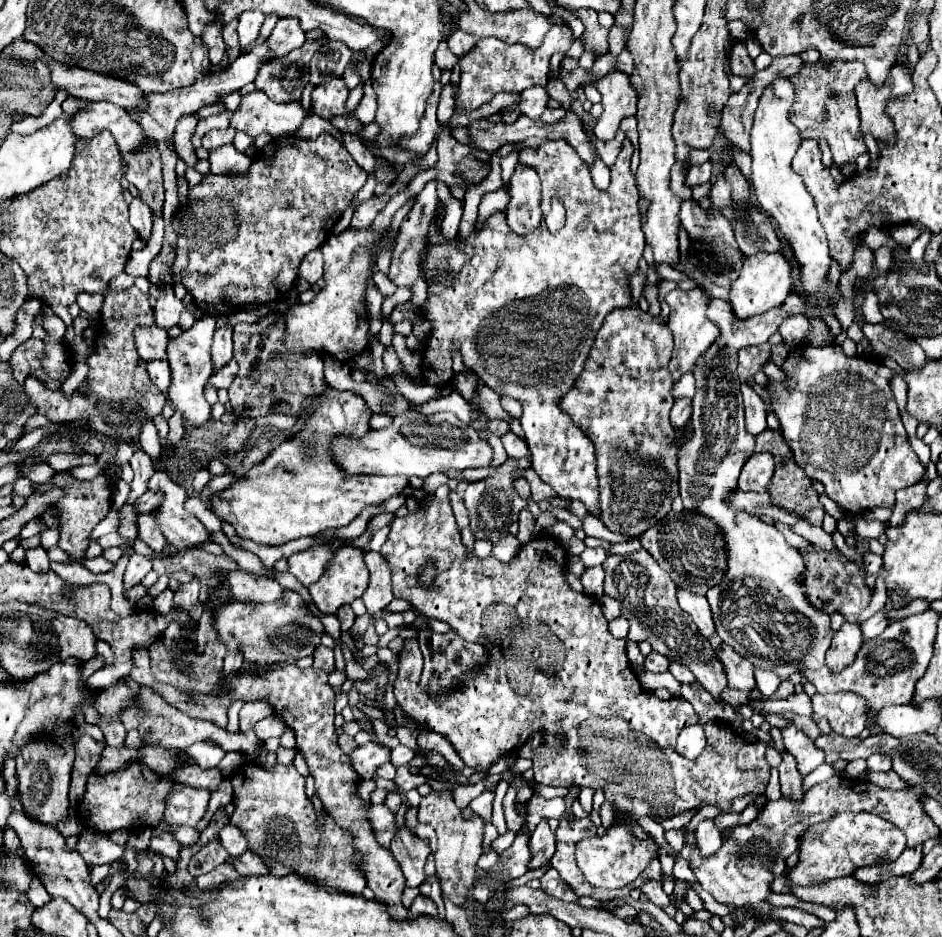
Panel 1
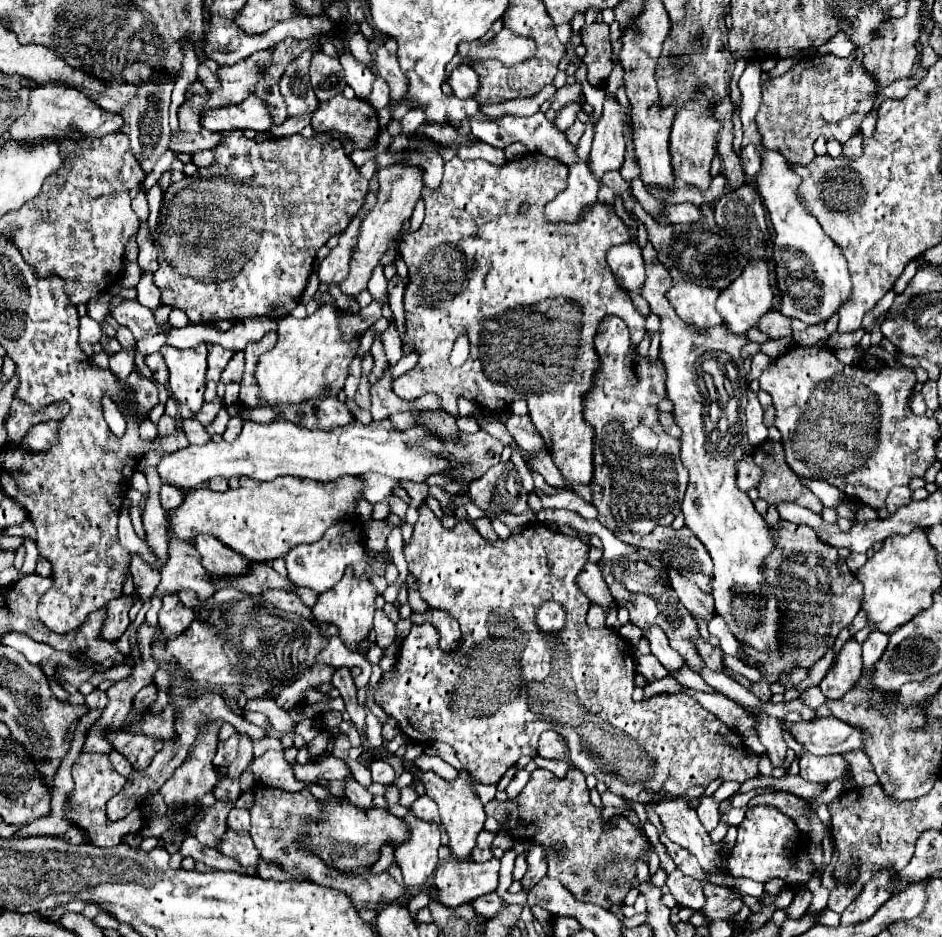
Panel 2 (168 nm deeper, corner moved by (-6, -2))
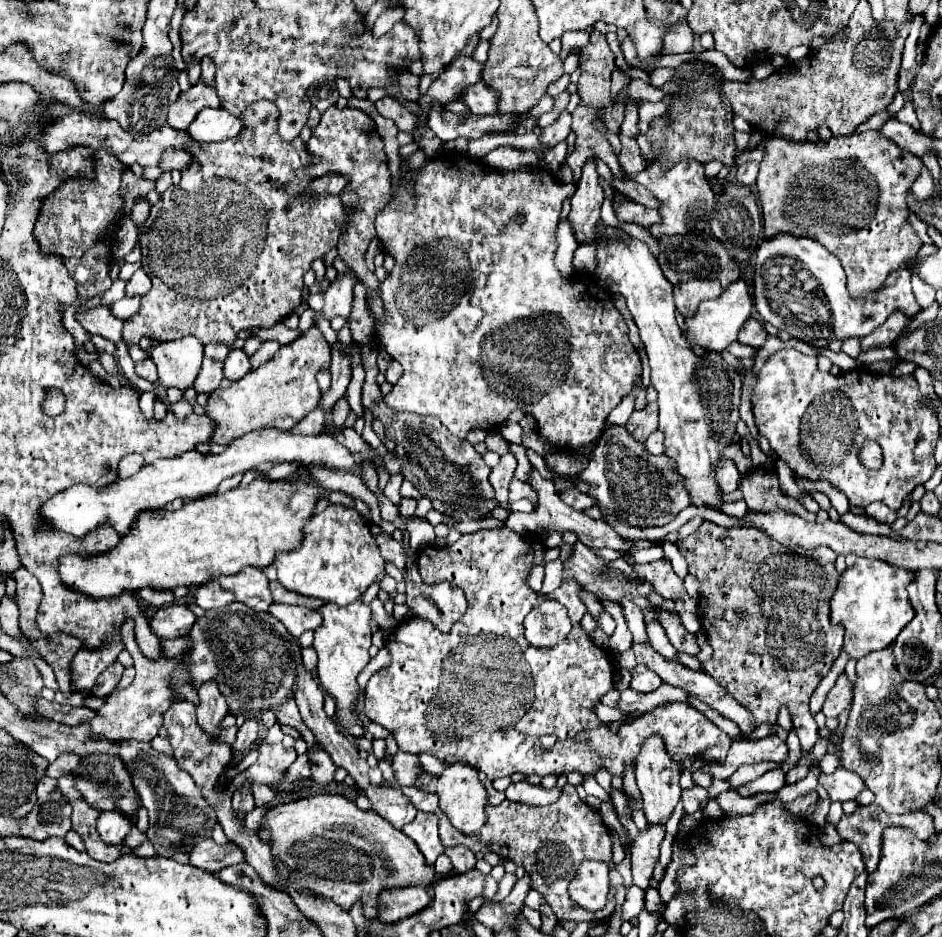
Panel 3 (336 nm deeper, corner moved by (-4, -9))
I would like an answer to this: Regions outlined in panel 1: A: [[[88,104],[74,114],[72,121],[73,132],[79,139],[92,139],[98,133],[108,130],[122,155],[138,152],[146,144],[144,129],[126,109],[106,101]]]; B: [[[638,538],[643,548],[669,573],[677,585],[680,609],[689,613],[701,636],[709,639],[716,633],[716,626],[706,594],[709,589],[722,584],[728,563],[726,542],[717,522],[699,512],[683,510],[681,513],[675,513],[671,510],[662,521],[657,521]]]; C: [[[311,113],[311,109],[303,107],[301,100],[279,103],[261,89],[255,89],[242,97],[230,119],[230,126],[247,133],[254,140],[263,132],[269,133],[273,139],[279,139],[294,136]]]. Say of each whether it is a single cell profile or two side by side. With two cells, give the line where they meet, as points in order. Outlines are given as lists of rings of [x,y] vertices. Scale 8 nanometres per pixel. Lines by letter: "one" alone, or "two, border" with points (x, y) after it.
A: one
B: two, border (677, 588), (688, 588), (705, 596)
C: one

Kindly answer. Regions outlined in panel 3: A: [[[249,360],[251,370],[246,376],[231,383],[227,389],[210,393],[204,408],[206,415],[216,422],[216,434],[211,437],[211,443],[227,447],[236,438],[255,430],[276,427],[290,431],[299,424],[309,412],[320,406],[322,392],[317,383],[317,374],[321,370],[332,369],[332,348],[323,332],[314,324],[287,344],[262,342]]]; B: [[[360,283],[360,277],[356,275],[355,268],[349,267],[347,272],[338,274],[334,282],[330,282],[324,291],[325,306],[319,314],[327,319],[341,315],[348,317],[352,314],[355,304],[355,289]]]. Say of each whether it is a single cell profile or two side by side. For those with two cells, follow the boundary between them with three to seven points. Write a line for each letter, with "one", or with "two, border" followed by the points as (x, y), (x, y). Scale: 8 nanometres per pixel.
A: two, border (280, 345), (271, 357), (251, 369)
B: one

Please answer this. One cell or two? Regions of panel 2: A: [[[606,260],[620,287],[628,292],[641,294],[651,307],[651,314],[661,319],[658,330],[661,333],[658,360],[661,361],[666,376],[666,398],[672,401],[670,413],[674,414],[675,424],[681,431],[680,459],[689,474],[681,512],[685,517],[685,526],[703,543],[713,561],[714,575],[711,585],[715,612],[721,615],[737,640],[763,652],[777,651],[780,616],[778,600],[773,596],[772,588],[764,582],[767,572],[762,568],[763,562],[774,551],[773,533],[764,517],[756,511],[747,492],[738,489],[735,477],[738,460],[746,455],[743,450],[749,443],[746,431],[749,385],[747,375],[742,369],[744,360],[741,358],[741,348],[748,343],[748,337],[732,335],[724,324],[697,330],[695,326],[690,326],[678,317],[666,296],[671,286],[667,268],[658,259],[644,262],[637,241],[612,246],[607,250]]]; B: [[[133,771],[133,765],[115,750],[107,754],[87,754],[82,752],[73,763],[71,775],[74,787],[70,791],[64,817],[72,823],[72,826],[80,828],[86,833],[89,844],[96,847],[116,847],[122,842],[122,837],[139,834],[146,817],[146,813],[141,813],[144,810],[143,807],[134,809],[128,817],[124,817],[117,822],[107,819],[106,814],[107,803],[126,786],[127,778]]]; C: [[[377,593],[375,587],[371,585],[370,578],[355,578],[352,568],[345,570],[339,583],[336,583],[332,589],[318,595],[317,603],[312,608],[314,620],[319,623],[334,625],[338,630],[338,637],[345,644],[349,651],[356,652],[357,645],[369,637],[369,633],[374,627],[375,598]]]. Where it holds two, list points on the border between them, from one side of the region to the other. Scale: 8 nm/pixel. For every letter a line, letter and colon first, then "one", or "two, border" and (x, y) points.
A: two, border (644, 262), (644, 280), (640, 286), (640, 293)
B: two, border (107, 754), (106, 756), (110, 764), (126, 779)
C: one

